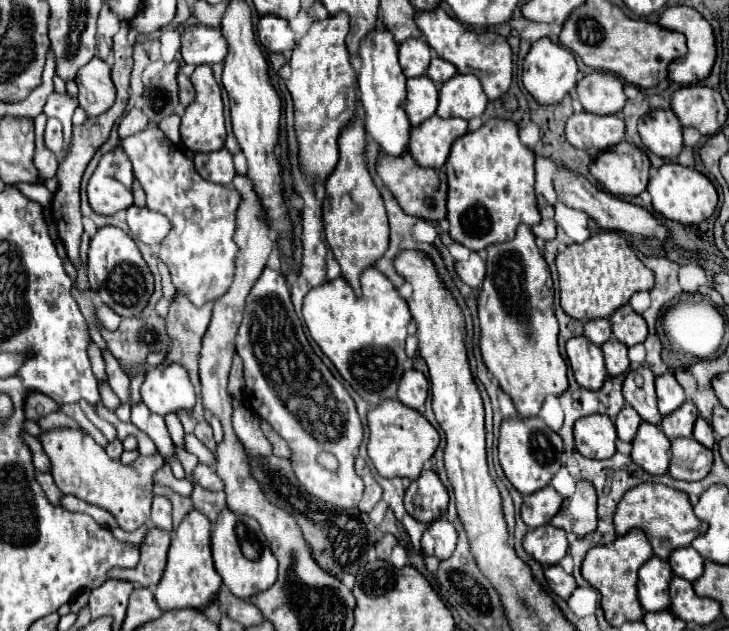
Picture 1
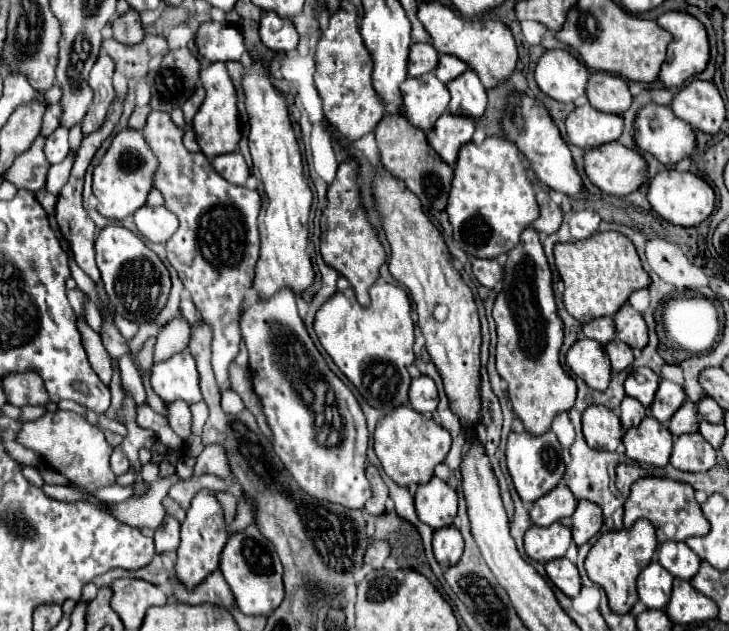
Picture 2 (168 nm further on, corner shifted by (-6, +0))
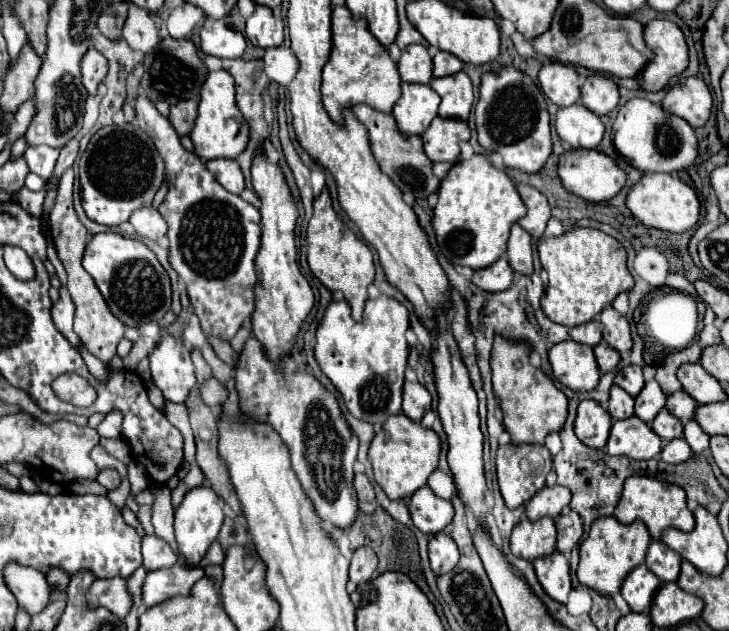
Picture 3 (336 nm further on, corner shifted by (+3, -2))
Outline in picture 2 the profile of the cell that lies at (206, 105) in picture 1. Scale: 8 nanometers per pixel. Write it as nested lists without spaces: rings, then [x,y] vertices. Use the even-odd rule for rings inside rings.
[[[214,62],[208,68],[200,70],[200,80],[206,88],[206,100],[202,102],[198,114],[194,116],[194,132],[202,152],[208,158],[216,158],[226,152],[234,152],[240,142],[240,122],[238,122],[238,108],[236,108],[236,88],[230,80],[230,74],[224,62]]]

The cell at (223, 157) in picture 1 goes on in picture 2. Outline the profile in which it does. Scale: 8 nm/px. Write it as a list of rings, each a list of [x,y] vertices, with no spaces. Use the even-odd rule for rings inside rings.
[[[240,152],[216,156],[214,158],[214,168],[218,170],[218,174],[222,178],[226,178],[228,182],[238,184],[238,186],[244,186],[248,176],[250,176],[248,164],[246,164],[246,160],[244,160],[244,156]]]

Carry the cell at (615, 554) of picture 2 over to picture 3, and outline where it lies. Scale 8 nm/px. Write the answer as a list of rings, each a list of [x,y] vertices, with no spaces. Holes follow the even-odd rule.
[[[615,518],[595,520],[589,536],[583,540],[579,548],[579,568],[577,568],[579,582],[587,588],[601,592],[601,596],[613,598],[615,594],[619,594],[625,576],[645,560],[649,542],[651,536],[645,530],[645,524],[641,524],[641,520],[635,520],[633,524],[621,524]]]

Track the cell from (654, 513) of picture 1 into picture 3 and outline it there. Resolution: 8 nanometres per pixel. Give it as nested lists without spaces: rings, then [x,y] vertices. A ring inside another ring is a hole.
[[[629,476],[625,480],[621,500],[619,500],[613,516],[621,524],[631,524],[635,518],[643,520],[653,540],[659,540],[667,528],[677,528],[681,532],[691,532],[695,528],[693,512],[687,508],[685,490],[681,486],[665,484],[655,478],[647,478],[647,476]]]

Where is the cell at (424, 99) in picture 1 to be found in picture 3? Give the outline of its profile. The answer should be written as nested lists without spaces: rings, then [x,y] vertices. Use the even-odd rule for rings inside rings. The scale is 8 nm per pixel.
[[[401,82],[401,98],[393,106],[397,128],[405,134],[423,134],[423,130],[437,116],[439,96],[429,84]]]

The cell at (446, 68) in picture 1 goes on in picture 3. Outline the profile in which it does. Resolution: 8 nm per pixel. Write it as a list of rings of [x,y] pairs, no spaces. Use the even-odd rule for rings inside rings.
[[[435,52],[433,54],[433,78],[441,78],[441,76],[449,76],[455,74],[463,68],[463,62],[459,58],[455,58],[449,52]]]

